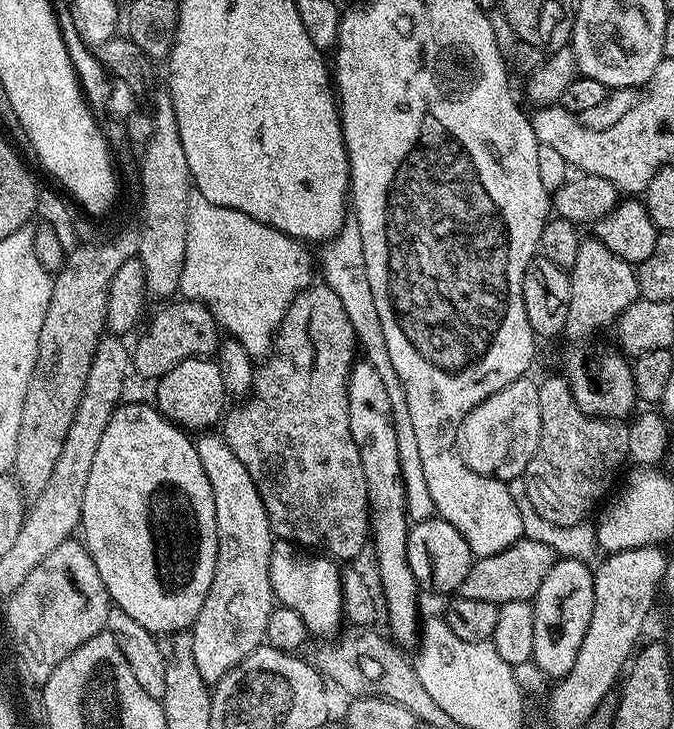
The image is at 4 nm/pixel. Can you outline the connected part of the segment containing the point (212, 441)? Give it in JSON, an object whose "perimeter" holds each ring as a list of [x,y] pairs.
{"perimeter":[[[200,434],[194,443],[198,458],[202,458],[202,470],[206,470],[206,478],[210,478],[210,490],[214,490],[218,554],[214,582],[210,582],[206,602],[202,602],[202,610],[198,610],[190,635],[198,674],[214,686],[227,672],[234,670],[238,662],[265,643],[266,622],[270,622],[274,607],[270,586],[270,554],[274,537],[254,478],[250,478],[246,466],[238,462],[223,435]]]}

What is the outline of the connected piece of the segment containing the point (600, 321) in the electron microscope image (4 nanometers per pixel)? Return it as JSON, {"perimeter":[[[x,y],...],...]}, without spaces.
{"perimeter":[[[595,238],[581,239],[578,258],[574,258],[570,275],[570,310],[566,314],[563,335],[572,340],[592,336],[608,323],[609,327],[640,295],[635,267],[618,258],[618,254],[606,250],[606,246]]]}

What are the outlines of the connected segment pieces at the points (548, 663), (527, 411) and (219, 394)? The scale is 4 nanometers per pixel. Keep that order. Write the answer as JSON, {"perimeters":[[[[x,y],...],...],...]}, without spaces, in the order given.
{"perimeters":[[[[557,559],[556,565],[546,574],[535,600],[531,601],[534,610],[534,650],[531,659],[546,677],[559,678],[570,674],[578,658],[582,638],[586,638],[586,626],[590,626],[590,614],[594,610],[594,572],[586,565],[584,560]]],[[[528,379],[510,382],[466,414],[456,434],[456,450],[470,470],[505,482],[523,477],[530,458],[534,458],[534,450],[538,450],[538,438],[542,438],[542,414],[538,411],[540,386],[535,379]]],[[[197,358],[183,360],[174,365],[165,376],[155,381],[156,400],[154,407],[172,421],[173,424],[185,429],[200,428],[196,430],[212,430],[221,423],[225,415],[224,400],[224,375],[219,363],[212,358]]]]}

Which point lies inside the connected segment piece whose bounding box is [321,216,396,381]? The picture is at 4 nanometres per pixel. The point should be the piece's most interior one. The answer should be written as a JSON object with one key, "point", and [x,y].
{"point":[343,261]}

